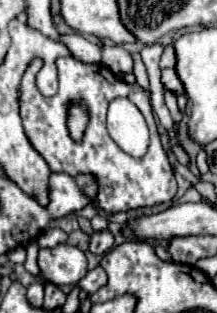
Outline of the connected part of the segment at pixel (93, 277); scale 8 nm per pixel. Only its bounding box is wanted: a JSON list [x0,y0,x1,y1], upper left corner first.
[77,266,107,294]

